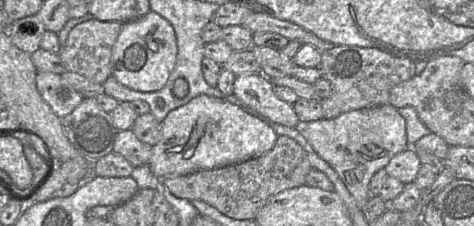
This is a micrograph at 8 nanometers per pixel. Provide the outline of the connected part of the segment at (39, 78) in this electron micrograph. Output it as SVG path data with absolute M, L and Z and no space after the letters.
M39 71L36 75L36 86L44 101L61 119L84 99L60 74Z

